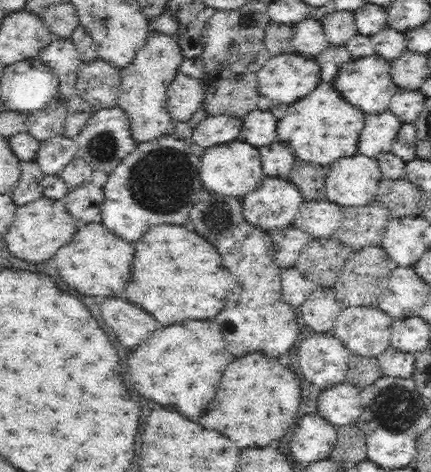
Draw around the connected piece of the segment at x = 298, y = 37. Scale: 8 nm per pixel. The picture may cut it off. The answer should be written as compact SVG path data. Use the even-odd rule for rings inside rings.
M309 17L292 24L292 33L293 52L307 58L315 59L321 51L329 47L320 20L313 20Z

